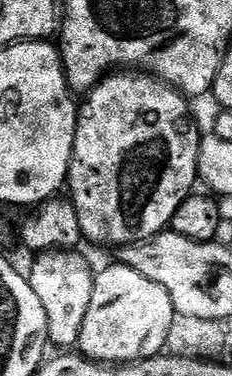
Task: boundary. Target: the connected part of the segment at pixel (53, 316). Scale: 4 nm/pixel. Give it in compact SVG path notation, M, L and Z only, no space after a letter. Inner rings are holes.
M76 250L72 251L42 251L36 256L33 268L27 271L27 278L31 289L43 304L43 311L47 315L47 329L49 343L57 345L59 349L71 349L78 344L79 333L82 332L83 320L87 315L87 307L91 303L93 292L93 280L95 278L94 268L89 268L89 263L83 256L77 255Z

